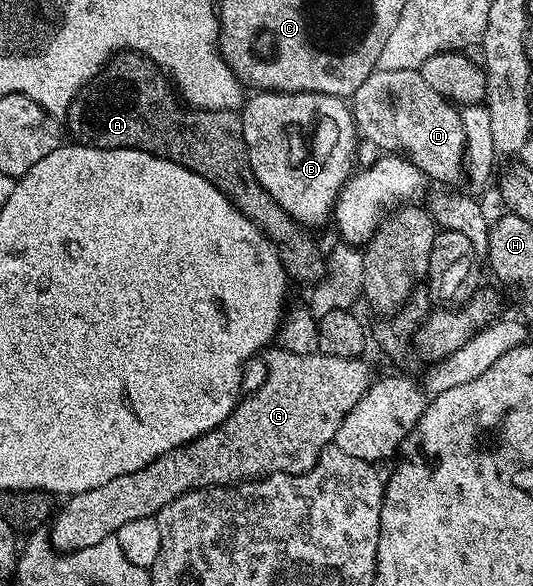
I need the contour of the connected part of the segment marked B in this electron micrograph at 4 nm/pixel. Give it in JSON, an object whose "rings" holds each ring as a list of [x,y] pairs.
{"rings":[[[254,92],[245,99],[240,113],[244,144],[258,185],[264,187],[268,196],[272,196],[272,200],[276,200],[276,204],[280,204],[280,208],[284,208],[284,212],[288,212],[288,216],[295,218],[303,228],[322,226],[329,218],[331,221],[342,189],[355,169],[354,153],[360,143],[351,107],[343,99],[333,98],[330,94]]]}

